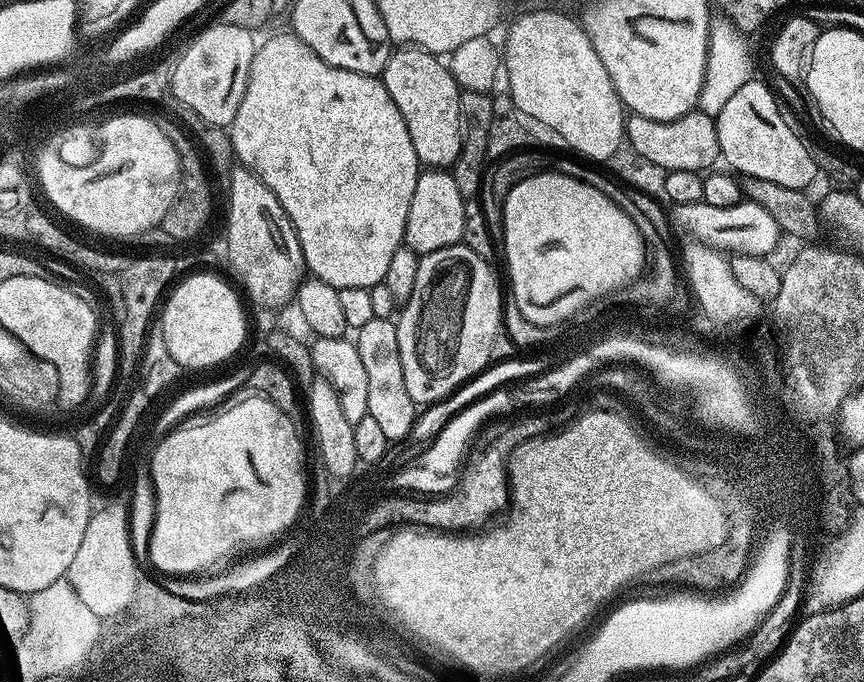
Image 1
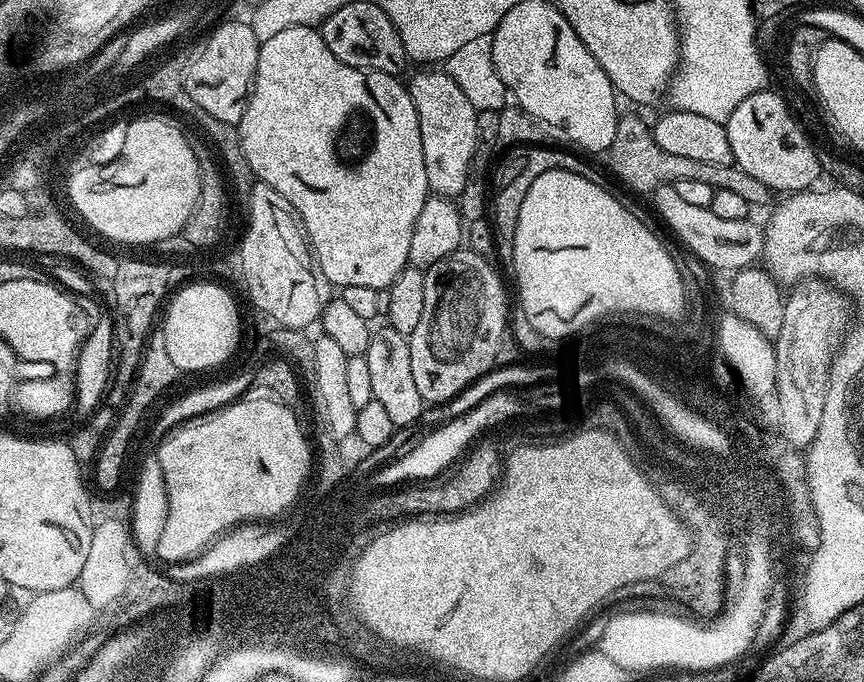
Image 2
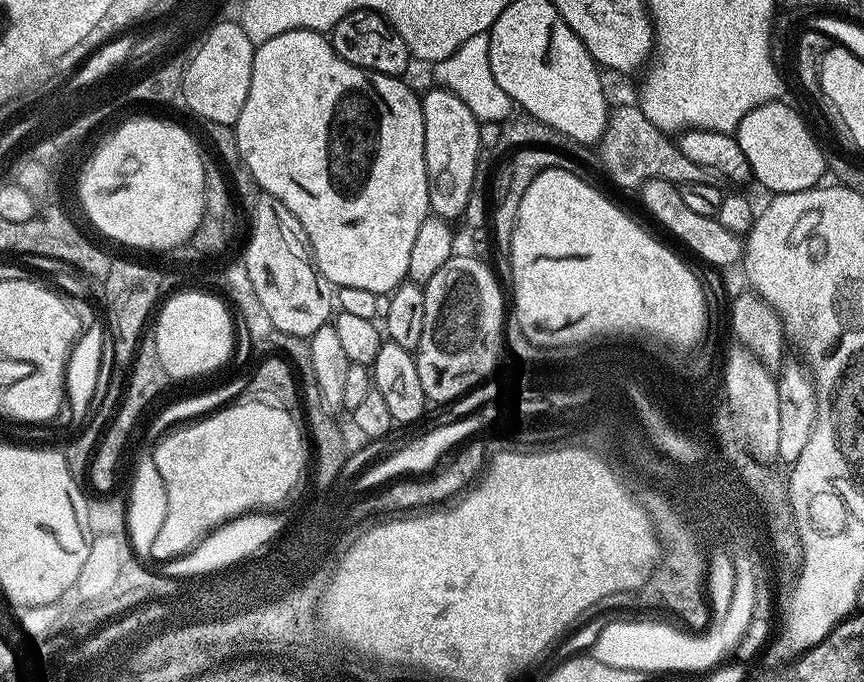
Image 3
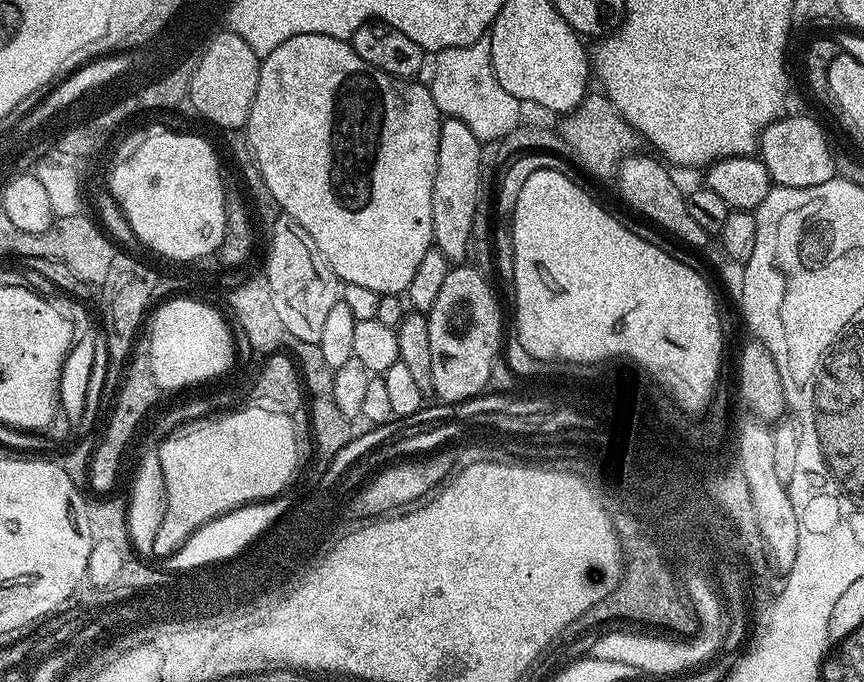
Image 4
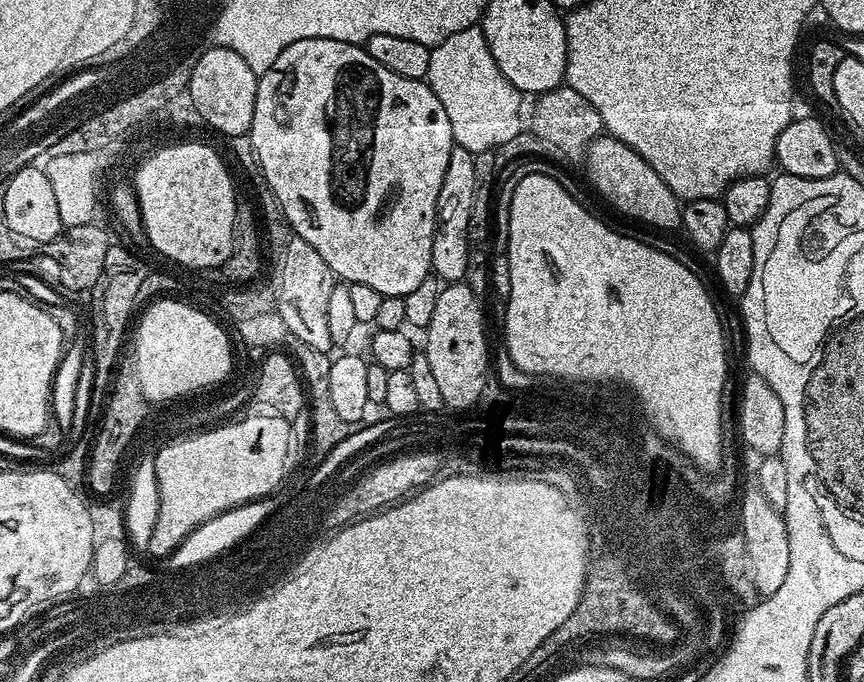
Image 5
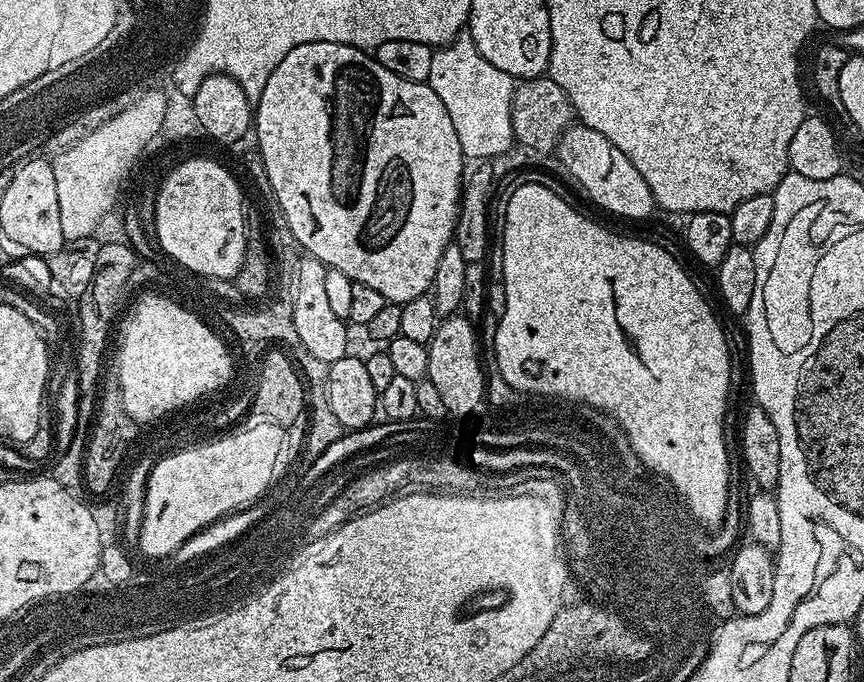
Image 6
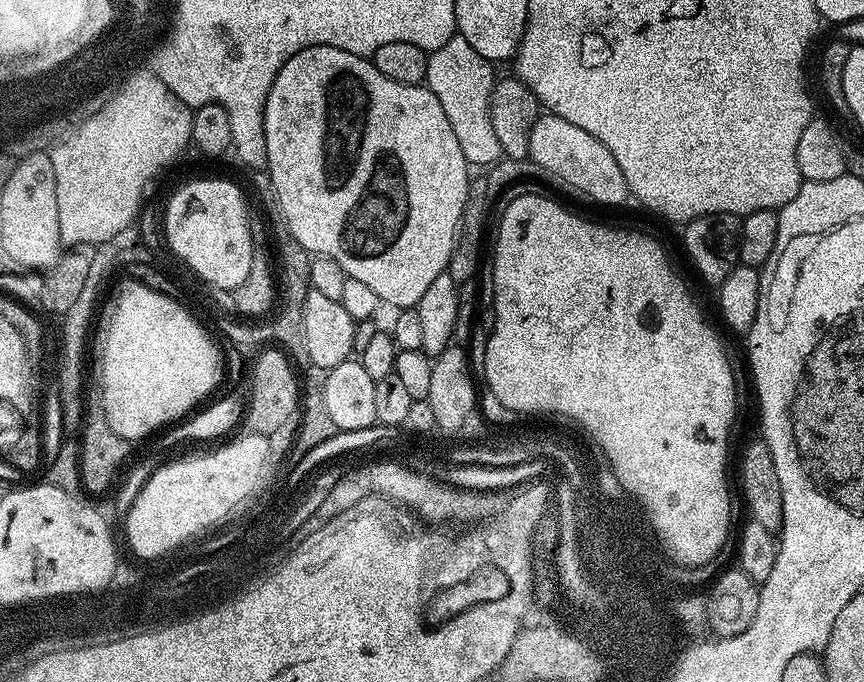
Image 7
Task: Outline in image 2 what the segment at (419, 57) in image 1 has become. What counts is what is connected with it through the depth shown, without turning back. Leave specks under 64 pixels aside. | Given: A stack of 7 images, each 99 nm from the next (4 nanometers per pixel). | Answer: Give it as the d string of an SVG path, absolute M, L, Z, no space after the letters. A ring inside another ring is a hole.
M447 71L440 72L416 72L412 81L406 84L410 98L414 104L414 110L418 112L418 130L422 136L422 162L426 162L426 178L428 187L435 195L445 198L459 198L462 194L462 186L466 184L468 171L472 165L472 159L476 153L476 107L462 94L458 82L448 76Z

